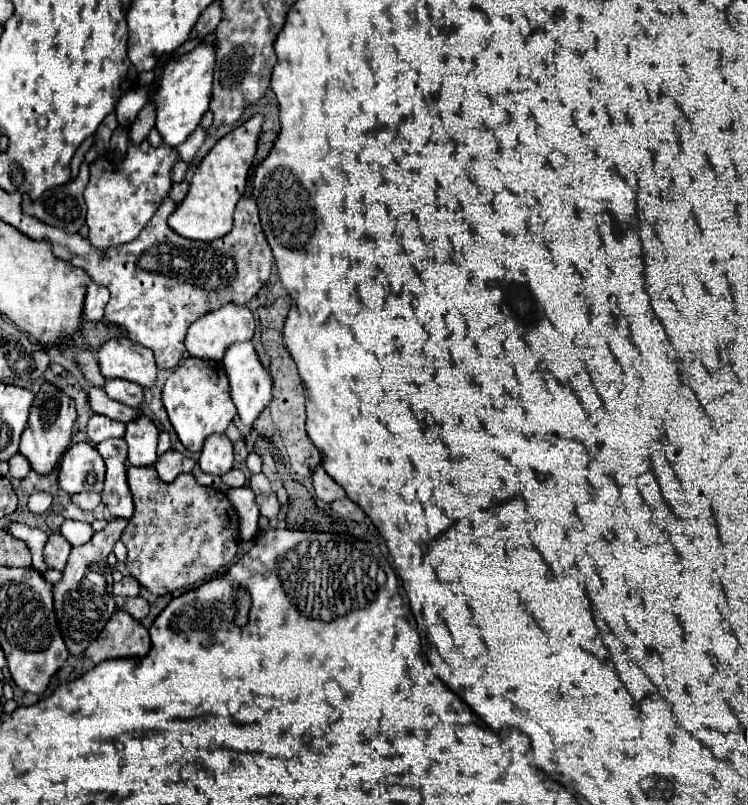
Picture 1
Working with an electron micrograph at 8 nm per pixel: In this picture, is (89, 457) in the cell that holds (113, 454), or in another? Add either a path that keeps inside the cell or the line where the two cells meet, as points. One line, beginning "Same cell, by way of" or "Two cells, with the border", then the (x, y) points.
Two cells, with the border (96, 446), (105, 463), (105, 481), (101, 494)

